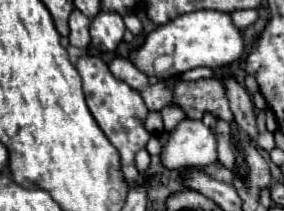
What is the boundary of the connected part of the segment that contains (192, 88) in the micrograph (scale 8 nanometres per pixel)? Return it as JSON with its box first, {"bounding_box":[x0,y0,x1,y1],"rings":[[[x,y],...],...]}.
{"bounding_box":[167,77,233,121],"rings":[[[169,77],[167,83],[173,91],[173,103],[179,105],[189,119],[201,121],[205,113],[211,113],[213,117],[227,117],[227,121],[233,119],[225,87],[219,79],[183,81],[179,77]]]}

